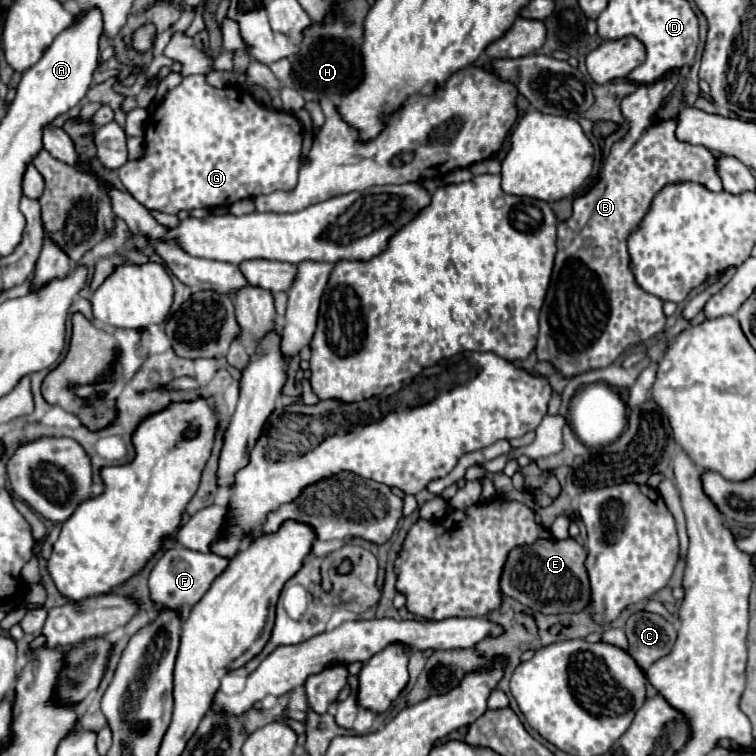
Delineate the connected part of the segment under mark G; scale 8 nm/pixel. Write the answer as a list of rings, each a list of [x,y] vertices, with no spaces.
[[[187,76],[183,78],[183,82],[173,88],[165,100],[157,106],[157,110],[153,110],[145,122],[145,154],[137,160],[127,162],[125,166],[121,166],[117,170],[121,184],[125,186],[125,190],[137,200],[141,202],[147,210],[157,210],[163,214],[179,214],[181,210],[195,210],[195,208],[219,208],[219,206],[231,206],[243,198],[255,198],[257,194],[271,194],[273,190],[291,190],[297,184],[297,172],[301,166],[301,126],[297,122],[297,118],[293,114],[287,112],[277,112],[277,110],[269,110],[265,106],[261,106],[245,88],[241,86],[225,86],[225,88],[213,88],[205,82],[205,76]]]

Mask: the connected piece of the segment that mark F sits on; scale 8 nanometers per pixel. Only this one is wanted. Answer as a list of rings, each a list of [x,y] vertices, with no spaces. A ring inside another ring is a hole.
[[[171,548],[171,550],[163,550],[163,554],[157,556],[155,568],[151,570],[149,576],[149,590],[151,590],[151,598],[155,602],[155,608],[173,608],[179,612],[187,612],[189,606],[197,604],[203,594],[209,590],[209,586],[213,584],[213,580],[229,566],[229,558],[219,556],[219,554],[203,554],[203,552],[195,552],[189,548]]]

